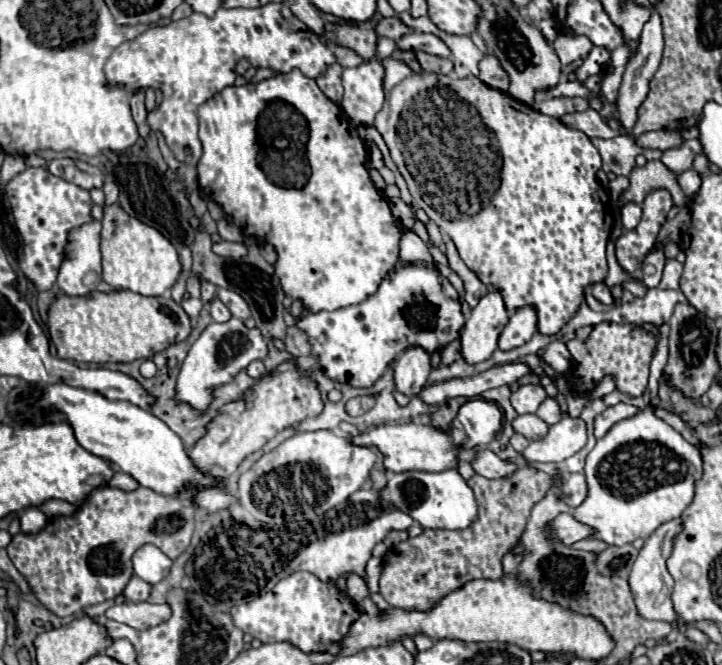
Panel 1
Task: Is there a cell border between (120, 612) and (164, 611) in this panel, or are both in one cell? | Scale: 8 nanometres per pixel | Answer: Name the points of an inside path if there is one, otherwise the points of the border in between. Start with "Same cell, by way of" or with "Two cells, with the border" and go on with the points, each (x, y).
Same cell, by way of (140, 614)

